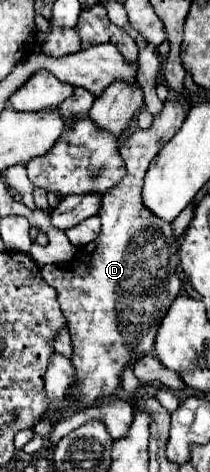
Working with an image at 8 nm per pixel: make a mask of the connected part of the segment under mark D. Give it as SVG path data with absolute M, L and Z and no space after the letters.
M177 96L167 100L163 112L153 118L153 126L149 130L137 128L119 148L127 174L109 194L103 194L99 210L103 222L101 234L85 248L85 258L81 254L75 256L67 270L65 264L41 266L43 280L57 290L59 306L71 334L71 364L77 378L71 408L93 406L97 400L115 394L123 368L131 360L151 352L161 320L181 292L181 280L177 276L179 244L173 238L171 224L159 220L143 206L141 188L151 160L181 128L185 106L189 110L189 102Z

